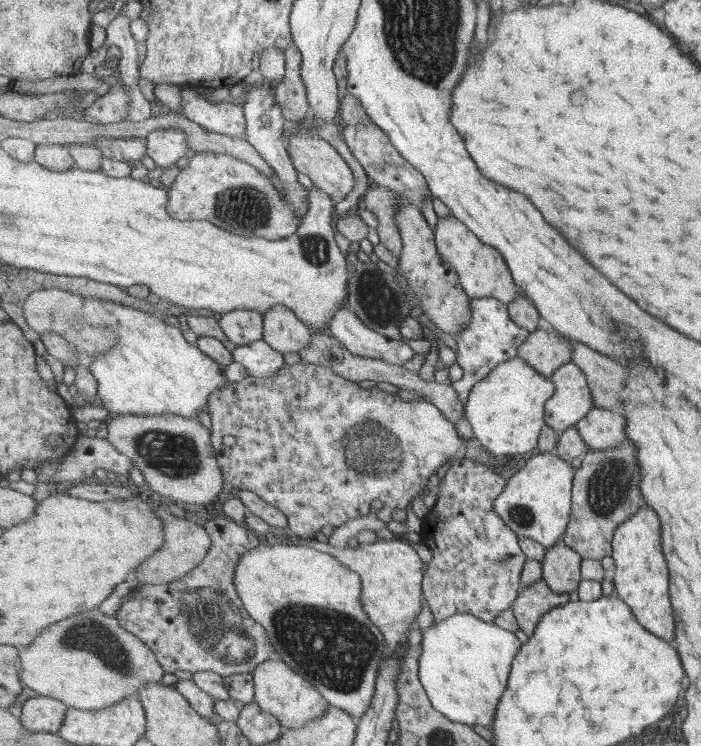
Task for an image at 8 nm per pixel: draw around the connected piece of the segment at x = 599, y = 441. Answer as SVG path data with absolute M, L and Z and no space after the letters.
M594 408L576 426L590 451L603 452L623 446L628 441L627 420L621 412Z

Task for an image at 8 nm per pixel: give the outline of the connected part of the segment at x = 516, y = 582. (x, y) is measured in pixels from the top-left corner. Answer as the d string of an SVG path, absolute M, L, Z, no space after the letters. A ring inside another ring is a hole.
M463 459L455 462L438 484L439 497L422 520L422 543L431 550L432 558L423 573L423 597L433 622L443 621L457 613L467 613L493 622L499 614L511 609L519 597L521 578L528 556L520 545L519 535L496 512L495 502L508 484L508 474L496 474L477 462Z

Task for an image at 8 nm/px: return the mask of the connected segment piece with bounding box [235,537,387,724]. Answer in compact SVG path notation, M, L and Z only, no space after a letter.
M267 537L239 561L235 586L249 614L269 632L282 661L320 689L331 705L351 713L359 724L373 703L380 661L387 648L383 632L361 604L363 580L359 573L308 544L286 545Z

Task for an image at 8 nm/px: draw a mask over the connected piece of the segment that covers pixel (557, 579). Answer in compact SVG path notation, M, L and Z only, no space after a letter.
M558 543L547 550L542 562L543 580L557 593L569 593L578 590L583 576L581 567L583 558L571 546Z

